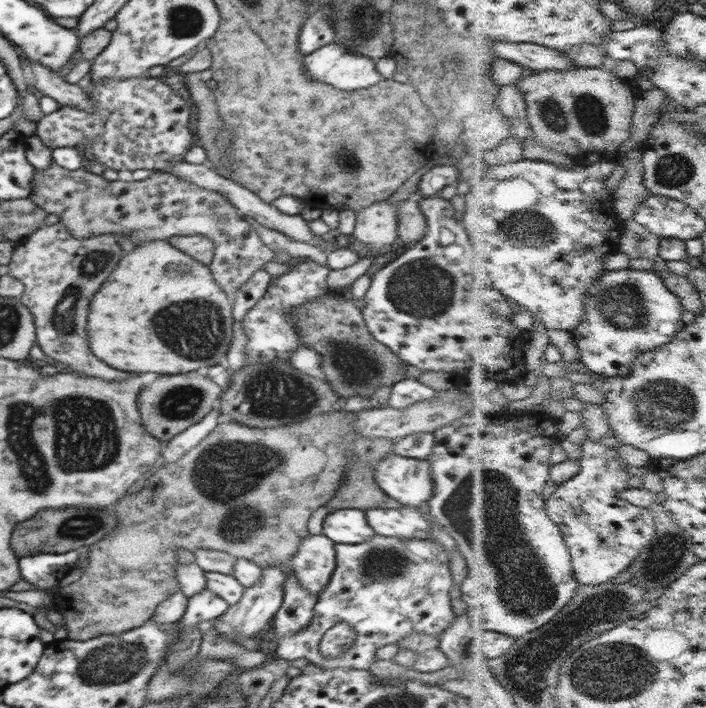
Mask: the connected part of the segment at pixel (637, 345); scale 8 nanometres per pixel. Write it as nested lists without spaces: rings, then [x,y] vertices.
[[[629,267],[628,269],[608,271],[589,290],[586,306],[587,317],[578,328],[572,330],[572,335],[581,351],[581,361],[592,372],[606,377],[628,374],[638,357],[668,346],[687,325],[687,322],[684,322],[685,308],[680,296],[676,296],[666,286],[664,278],[656,270],[636,270]]]

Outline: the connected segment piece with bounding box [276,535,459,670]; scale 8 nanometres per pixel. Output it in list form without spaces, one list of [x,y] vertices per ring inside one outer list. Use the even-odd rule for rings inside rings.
[[[375,535],[367,542],[358,545],[335,544],[335,570],[330,583],[318,595],[313,609],[311,623],[298,634],[289,634],[276,639],[277,656],[284,660],[306,658],[308,662],[324,668],[354,668],[369,670],[376,657],[376,650],[386,644],[396,644],[411,634],[442,635],[454,623],[459,610],[456,589],[449,568],[449,550],[447,545],[432,539],[398,539]],[[336,623],[348,623],[357,634],[355,643],[337,658],[326,658],[319,652],[319,644],[324,633]]]

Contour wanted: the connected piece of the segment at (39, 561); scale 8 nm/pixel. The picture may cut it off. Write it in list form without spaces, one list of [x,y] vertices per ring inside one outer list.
[[[78,552],[36,554],[19,559],[21,577],[39,589],[51,589],[66,577],[78,562]]]

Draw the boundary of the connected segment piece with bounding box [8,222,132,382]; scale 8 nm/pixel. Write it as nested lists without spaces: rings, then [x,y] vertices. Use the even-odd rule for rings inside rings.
[[[58,222],[52,226],[40,226],[14,249],[8,274],[23,282],[24,292],[20,299],[33,314],[37,345],[47,361],[57,362],[65,372],[82,372],[84,377],[94,376],[108,382],[120,382],[132,376],[100,362],[90,352],[86,334],[86,320],[90,312],[88,304],[122,258],[120,248],[112,234],[75,239]]]

